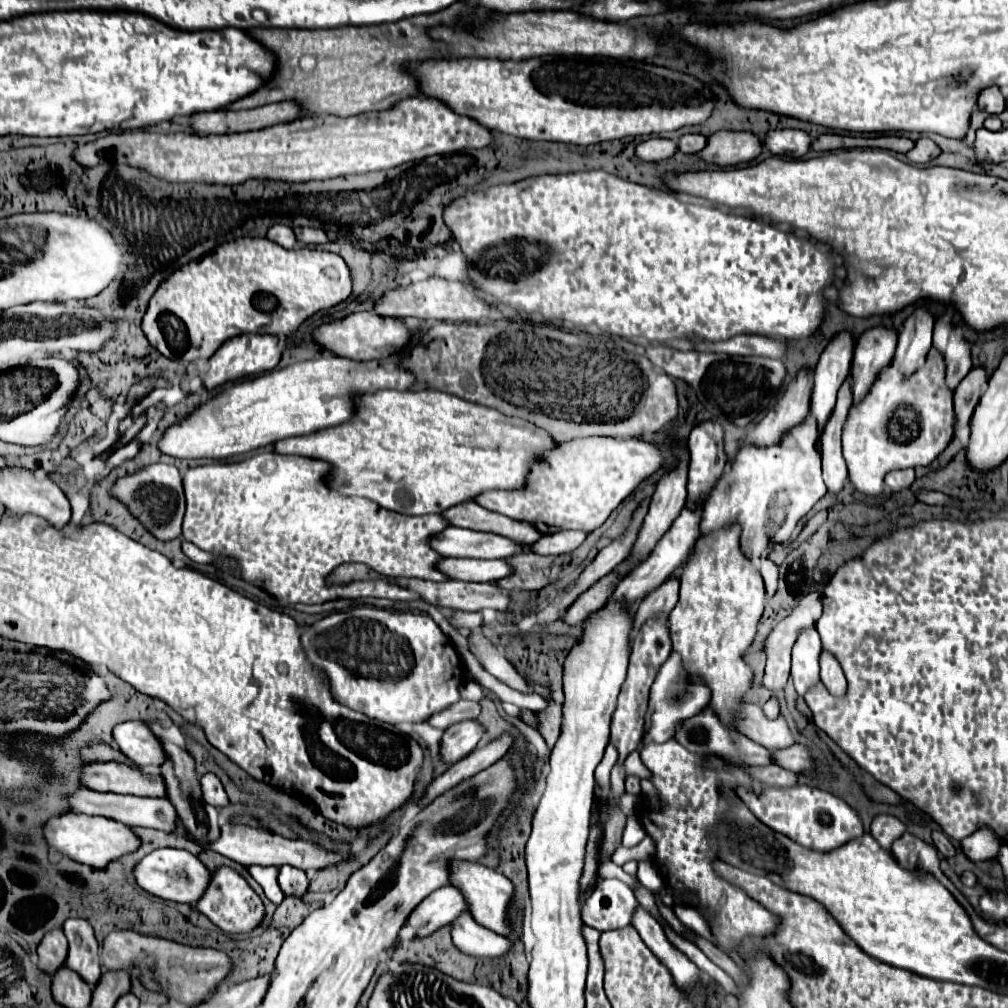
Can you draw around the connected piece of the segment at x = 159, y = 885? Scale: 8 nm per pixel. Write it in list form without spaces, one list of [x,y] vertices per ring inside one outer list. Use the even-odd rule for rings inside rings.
[[[155,849],[135,865],[133,875],[137,885],[147,893],[177,903],[189,903],[189,905],[195,905],[199,901],[199,897],[203,895],[211,879],[211,871],[195,855],[183,849]]]

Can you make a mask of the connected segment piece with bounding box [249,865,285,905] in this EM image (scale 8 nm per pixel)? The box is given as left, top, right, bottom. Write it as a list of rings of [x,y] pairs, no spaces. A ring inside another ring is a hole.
[[[251,865],[251,867],[249,867],[249,873],[251,873],[251,877],[263,887],[263,891],[265,891],[265,895],[267,895],[269,901],[273,901],[275,905],[279,905],[279,903],[285,899],[283,891],[281,891],[281,887],[279,887],[279,883],[277,883],[279,867],[275,867],[275,865],[271,865],[271,867]]]

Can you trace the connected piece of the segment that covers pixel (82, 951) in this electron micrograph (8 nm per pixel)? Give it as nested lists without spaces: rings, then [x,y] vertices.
[[[73,917],[65,921],[63,929],[69,941],[69,955],[65,961],[67,967],[79,973],[89,985],[95,985],[99,981],[101,969],[99,969],[99,951],[97,951],[99,945],[93,935],[93,927],[81,917]]]

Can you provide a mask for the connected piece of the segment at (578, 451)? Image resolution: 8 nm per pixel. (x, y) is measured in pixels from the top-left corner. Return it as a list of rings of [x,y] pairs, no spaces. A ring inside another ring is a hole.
[[[585,437],[557,445],[553,451],[545,453],[543,461],[533,465],[529,475],[529,485],[523,491],[487,491],[479,495],[475,501],[485,505],[485,509],[503,513],[511,519],[533,523],[541,533],[545,533],[545,525],[551,531],[559,529],[597,529],[605,523],[605,519],[639,487],[641,481],[657,473],[667,465],[661,449],[655,443],[641,439],[611,439],[611,437]]]

